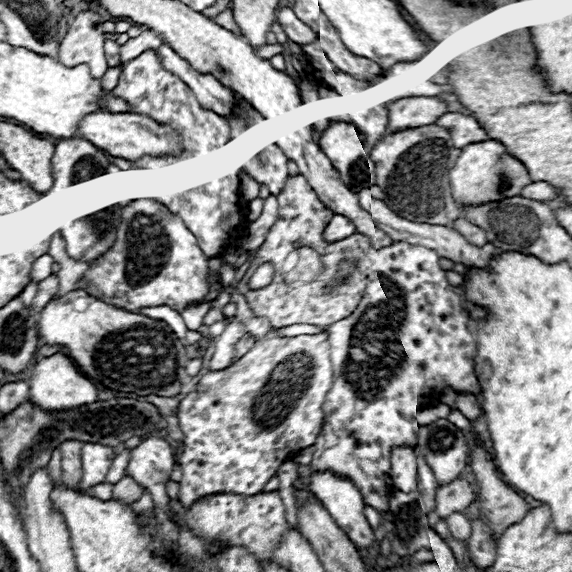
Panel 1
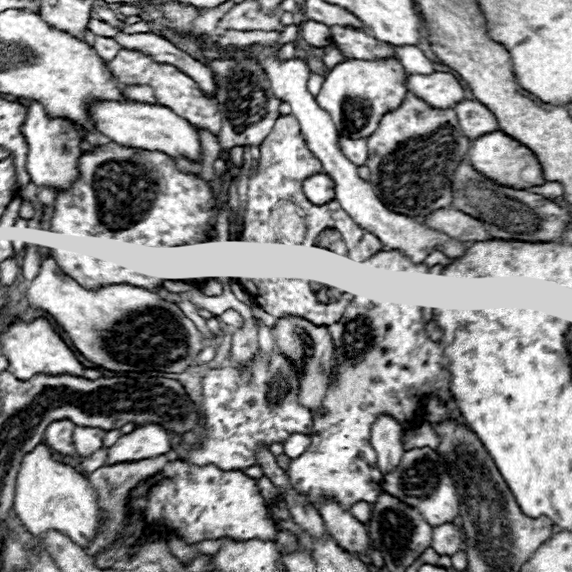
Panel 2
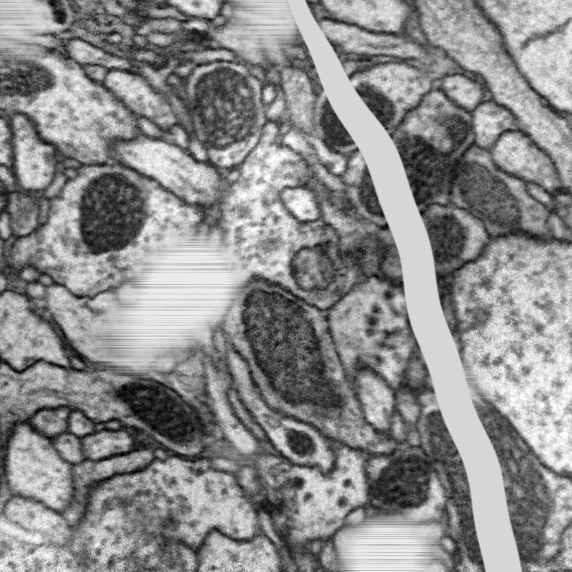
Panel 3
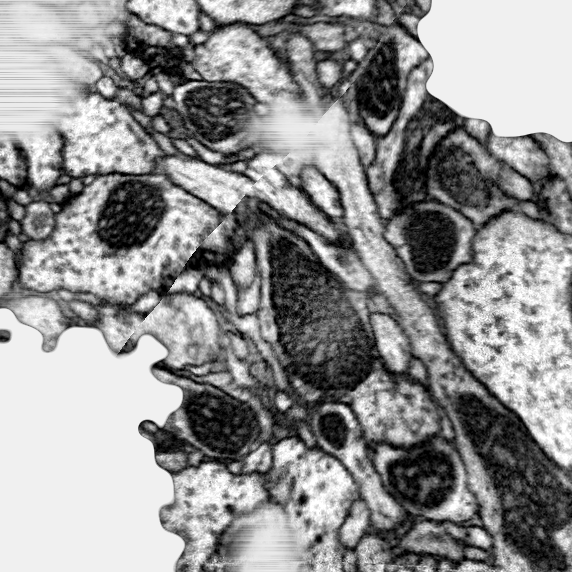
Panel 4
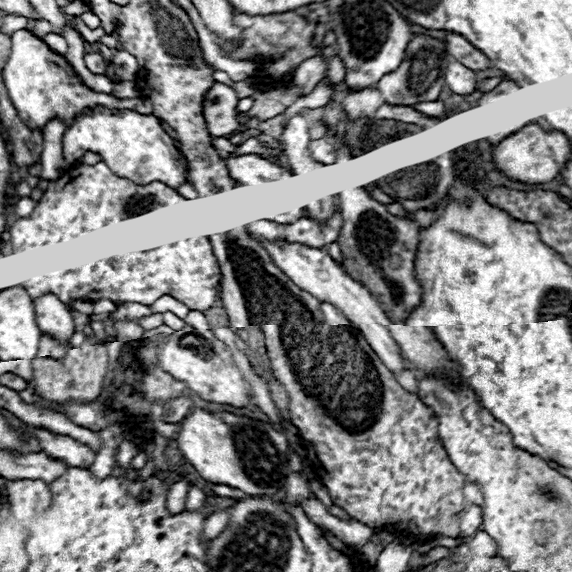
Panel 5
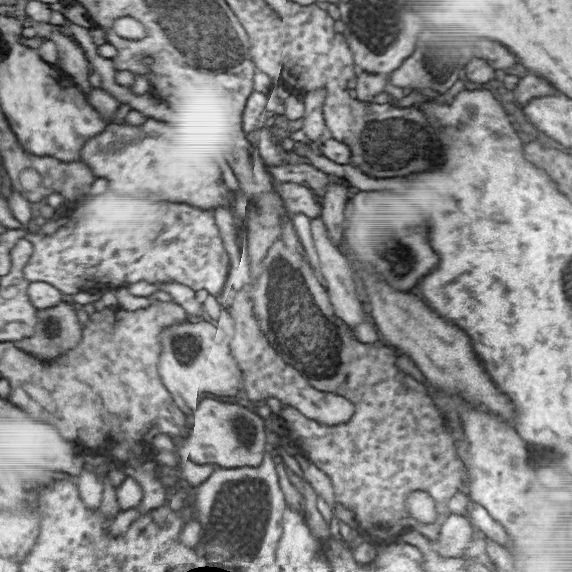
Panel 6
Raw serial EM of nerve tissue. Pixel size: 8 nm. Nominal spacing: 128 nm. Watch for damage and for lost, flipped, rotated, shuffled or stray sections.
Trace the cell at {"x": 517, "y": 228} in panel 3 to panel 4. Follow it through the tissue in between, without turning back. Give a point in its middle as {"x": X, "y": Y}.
{"x": 460, "y": 173}

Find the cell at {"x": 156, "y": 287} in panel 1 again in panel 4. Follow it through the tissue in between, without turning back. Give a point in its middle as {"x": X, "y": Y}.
{"x": 117, "y": 233}

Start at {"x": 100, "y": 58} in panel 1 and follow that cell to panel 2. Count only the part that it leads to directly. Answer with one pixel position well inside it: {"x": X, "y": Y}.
{"x": 67, "y": 0}

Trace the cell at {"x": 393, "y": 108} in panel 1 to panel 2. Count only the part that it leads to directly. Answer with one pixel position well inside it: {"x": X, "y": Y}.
{"x": 440, "y": 90}

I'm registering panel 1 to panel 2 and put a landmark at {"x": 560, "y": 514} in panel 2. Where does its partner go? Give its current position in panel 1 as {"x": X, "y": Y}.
{"x": 555, "y": 491}

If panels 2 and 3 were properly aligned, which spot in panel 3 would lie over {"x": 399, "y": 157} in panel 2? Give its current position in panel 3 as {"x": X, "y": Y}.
{"x": 414, "y": 163}

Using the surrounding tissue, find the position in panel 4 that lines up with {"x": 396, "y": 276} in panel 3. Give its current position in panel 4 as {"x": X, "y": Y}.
{"x": 421, "y": 268}

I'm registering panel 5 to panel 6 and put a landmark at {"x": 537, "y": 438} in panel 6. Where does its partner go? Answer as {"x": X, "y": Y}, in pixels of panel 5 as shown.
{"x": 547, "y": 448}

